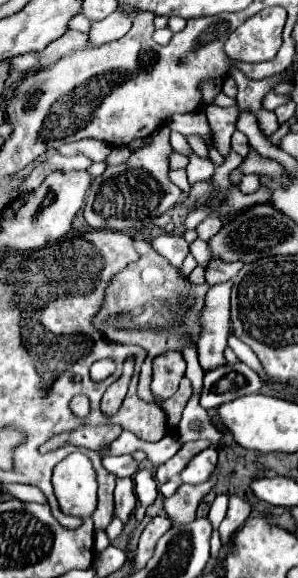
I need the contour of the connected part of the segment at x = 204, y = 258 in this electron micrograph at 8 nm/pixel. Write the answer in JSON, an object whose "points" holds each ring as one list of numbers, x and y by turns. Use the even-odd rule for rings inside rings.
{"points":[[196,239,192,245,190,245,190,253,194,255,194,259,198,261,198,265,202,265,202,267,206,267,208,265,208,261,212,259,210,255,210,247,206,245,206,243,200,243,200,239]]}

